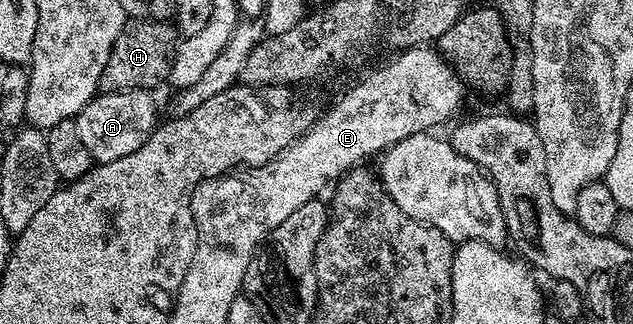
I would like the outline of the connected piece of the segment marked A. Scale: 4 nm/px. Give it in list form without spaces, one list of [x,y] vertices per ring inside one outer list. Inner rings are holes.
[[[115,89],[102,92],[89,101],[87,107],[83,107],[83,111],[75,118],[77,130],[83,147],[87,147],[94,162],[123,159],[123,155],[131,155],[131,151],[139,151],[139,147],[143,147],[145,140],[152,135],[159,124],[157,105],[153,102],[153,96],[154,94],[148,89]]]

